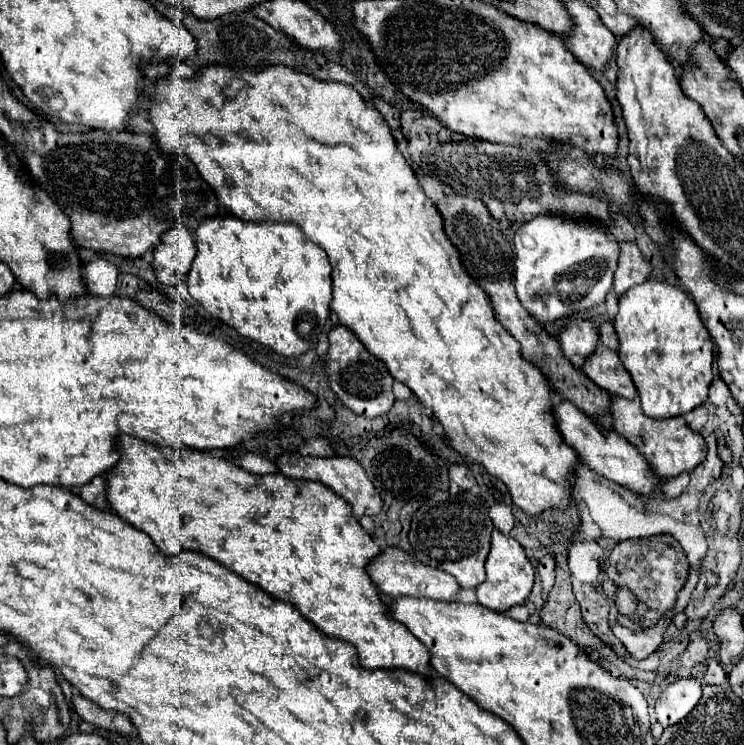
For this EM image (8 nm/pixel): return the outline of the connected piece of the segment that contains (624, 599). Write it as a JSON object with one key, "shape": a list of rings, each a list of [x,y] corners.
{"shape":[[[620,588],[616,594],[616,608],[620,614],[624,616],[632,616],[634,610],[638,606],[638,600],[632,596],[632,592],[628,588]]]}

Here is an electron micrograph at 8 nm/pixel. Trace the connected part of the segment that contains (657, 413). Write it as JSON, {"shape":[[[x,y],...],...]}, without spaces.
{"shape":[[[646,280],[624,292],[618,306],[620,310],[614,320],[620,338],[618,354],[636,384],[644,414],[664,420],[684,416],[704,404],[714,378],[714,340],[694,300],[682,288]]]}

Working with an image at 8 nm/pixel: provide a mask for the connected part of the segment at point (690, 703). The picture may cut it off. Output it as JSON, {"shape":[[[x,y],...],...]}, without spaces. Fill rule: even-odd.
{"shape":[[[682,678],[672,682],[662,690],[662,696],[656,700],[654,712],[658,722],[668,728],[678,724],[690,714],[702,696],[702,682],[694,678]]]}

